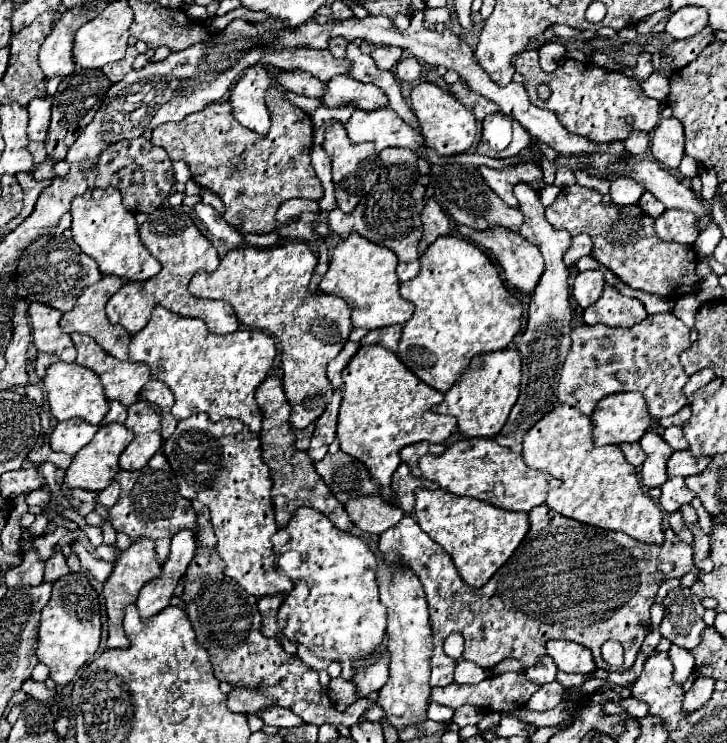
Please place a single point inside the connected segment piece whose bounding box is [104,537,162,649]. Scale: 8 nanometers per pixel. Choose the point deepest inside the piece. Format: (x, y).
(137, 565)

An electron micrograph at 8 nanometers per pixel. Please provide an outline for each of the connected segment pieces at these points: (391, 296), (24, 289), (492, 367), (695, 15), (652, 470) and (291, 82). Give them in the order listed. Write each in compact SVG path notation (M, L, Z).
M352 233L346 241L340 241L330 259L330 269L322 277L318 289L322 293L338 295L352 309L352 325L364 329L380 329L396 323L410 321L414 305L400 297L400 279L396 275L398 257L376 243Z
M44 235L40 239L36 239L34 243L30 243L20 259L18 259L18 277L16 277L16 295L26 299L28 303L44 303L44 305L52 305L54 309L66 313L74 307L76 299L80 297L80 293L94 285L96 281L102 279L96 261L92 261L86 253L82 253L82 249L72 241L66 239L62 235Z
M516 349L480 355L472 361L464 377L460 377L446 393L444 401L434 407L434 411L452 415L458 421L458 431L466 437L496 437L520 395L521 376L521 357Z
M682 7L670 17L666 33L672 35L674 39L688 39L700 33L706 25L708 25L708 11L704 7Z
M648 431L640 439L640 445L642 445L644 453L646 453L646 461L644 461L642 471L640 471L642 483L646 487L660 487L660 485L664 485L664 481L668 479L668 475L666 475L666 461L674 453L672 447L654 431Z
M278 71L274 81L286 91L292 91L304 97L314 97L314 99L322 99L324 87L326 87L326 83L322 83L320 79L312 77L310 73L300 73L300 71Z

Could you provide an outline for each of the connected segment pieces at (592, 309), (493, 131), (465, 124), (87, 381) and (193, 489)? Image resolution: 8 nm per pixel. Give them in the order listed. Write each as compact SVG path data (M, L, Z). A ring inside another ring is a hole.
M606 285L600 299L584 309L584 323L598 325L604 323L608 327L632 327L648 317L644 305L638 299L624 297L616 287Z
M504 113L488 115L482 123L482 137L478 143L478 153L494 159L506 159L518 155L530 145L530 135L518 125L516 119Z
M420 83L412 89L410 105L422 125L426 147L434 149L440 157L466 153L470 149L476 137L476 119L474 119L474 113L468 107L464 107L454 95L446 93L436 83Z
M58 361L48 367L48 373L46 373L42 385L48 395L50 413L58 421L68 421L68 419L80 417L80 419L88 421L90 425L98 425L104 419L104 415L108 413L108 399L104 395L104 385L100 381L100 377L84 365Z
M196 413L196 417L178 421L174 435L168 441L164 441L162 449L170 461L170 467L176 473L180 495L186 499L200 501L210 509L214 533L218 537L218 553L226 563L224 573L254 597L290 593L294 583L278 573L276 555L272 551L270 537L278 531L278 525L274 521L272 493L270 493L272 479L270 479L268 465L260 457L260 439L256 437L256 433L252 433L244 423L236 419L222 419L218 423L212 423L204 413Z

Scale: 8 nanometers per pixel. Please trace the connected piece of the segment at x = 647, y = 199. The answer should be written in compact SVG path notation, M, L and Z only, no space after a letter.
M648 191L640 197L638 205L640 205L640 209L642 209L648 217L654 217L654 219L660 217L660 215L664 213L664 209L666 209L666 207L664 207L652 193L648 193Z

